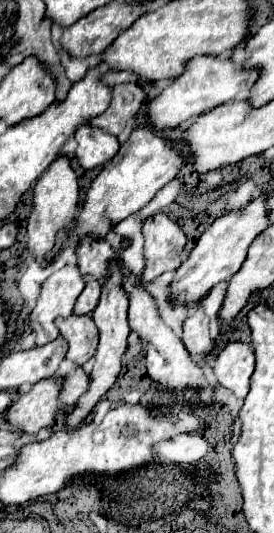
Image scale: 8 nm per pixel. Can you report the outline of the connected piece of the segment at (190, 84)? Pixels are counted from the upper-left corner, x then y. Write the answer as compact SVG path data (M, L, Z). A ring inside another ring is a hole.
M194 57L190 63L186 63L184 73L174 79L172 85L168 85L156 99L148 105L148 121L154 129L174 129L180 123L214 109L224 103L232 103L238 99L246 99L254 81L258 75L254 71L246 71L242 65L234 63L232 59L218 59L218 57Z

